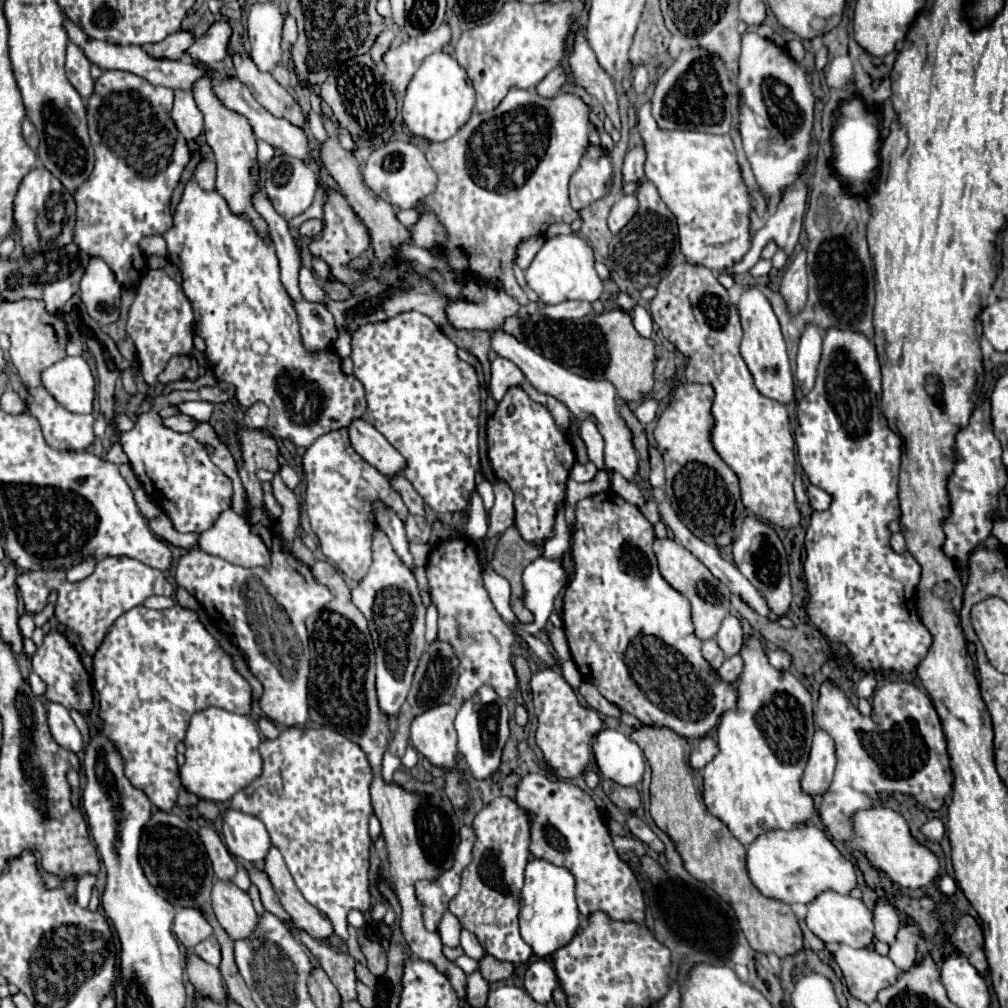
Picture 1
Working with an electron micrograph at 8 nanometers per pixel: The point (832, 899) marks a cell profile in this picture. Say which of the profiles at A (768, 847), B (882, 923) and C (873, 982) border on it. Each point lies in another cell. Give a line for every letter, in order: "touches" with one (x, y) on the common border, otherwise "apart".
A: touches (827, 889)
B: touches (872, 923)
C: touches (849, 946)

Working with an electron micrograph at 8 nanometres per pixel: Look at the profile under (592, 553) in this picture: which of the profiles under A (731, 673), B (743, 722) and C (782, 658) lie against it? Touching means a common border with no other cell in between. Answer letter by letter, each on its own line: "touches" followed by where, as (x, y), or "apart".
A: touches (722, 680)
B: touches (728, 708)
C: apart

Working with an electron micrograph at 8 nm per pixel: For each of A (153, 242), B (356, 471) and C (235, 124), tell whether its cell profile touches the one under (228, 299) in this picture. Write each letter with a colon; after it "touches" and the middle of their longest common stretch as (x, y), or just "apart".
A: touches (165, 244)
B: touches (326, 433)
C: touches (241, 216)

